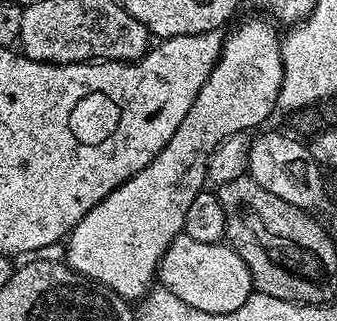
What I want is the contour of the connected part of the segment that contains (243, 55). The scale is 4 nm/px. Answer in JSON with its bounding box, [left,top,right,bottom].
[65,18,283,301]

